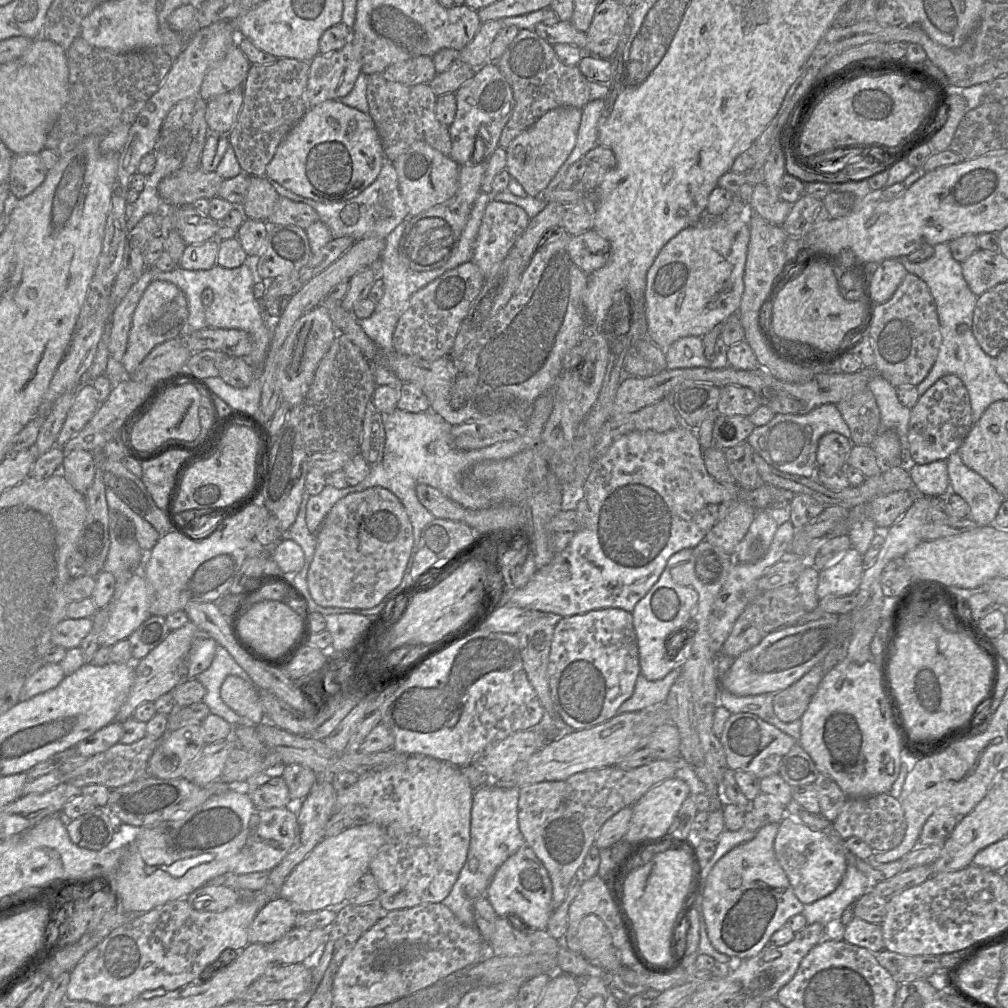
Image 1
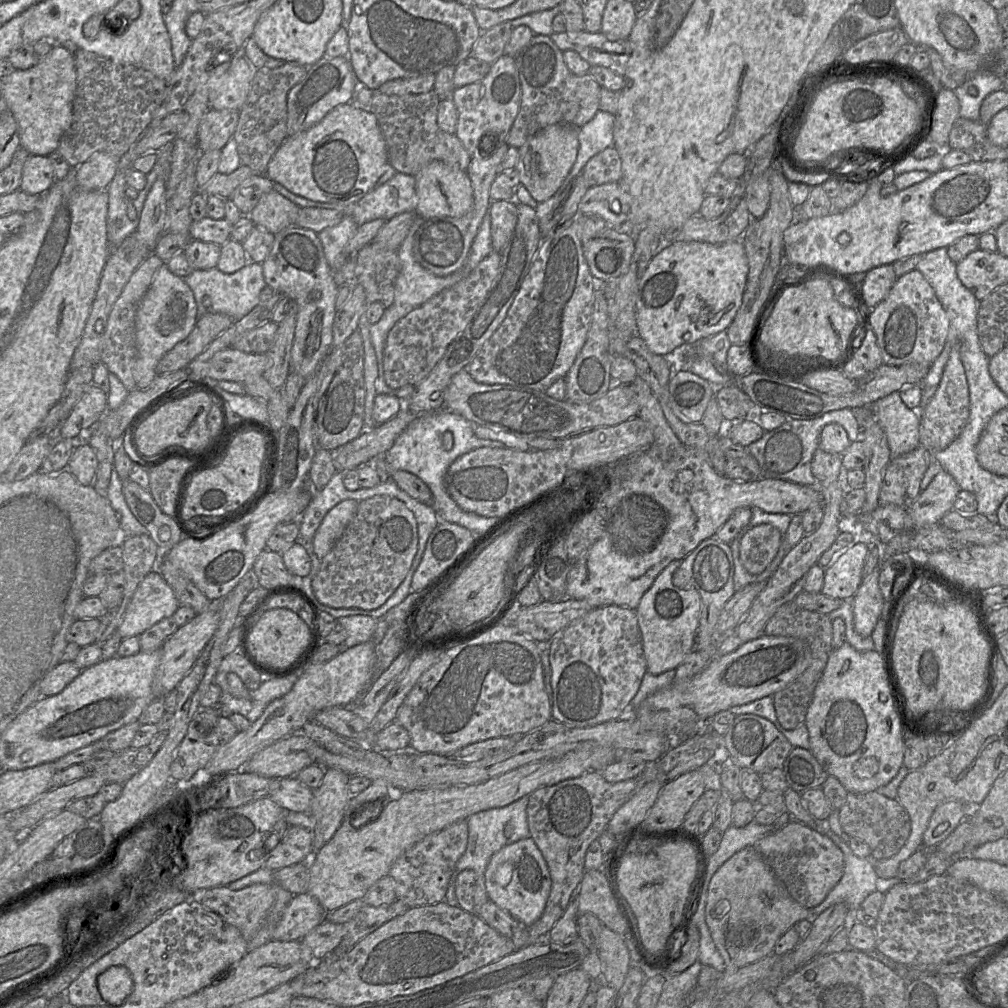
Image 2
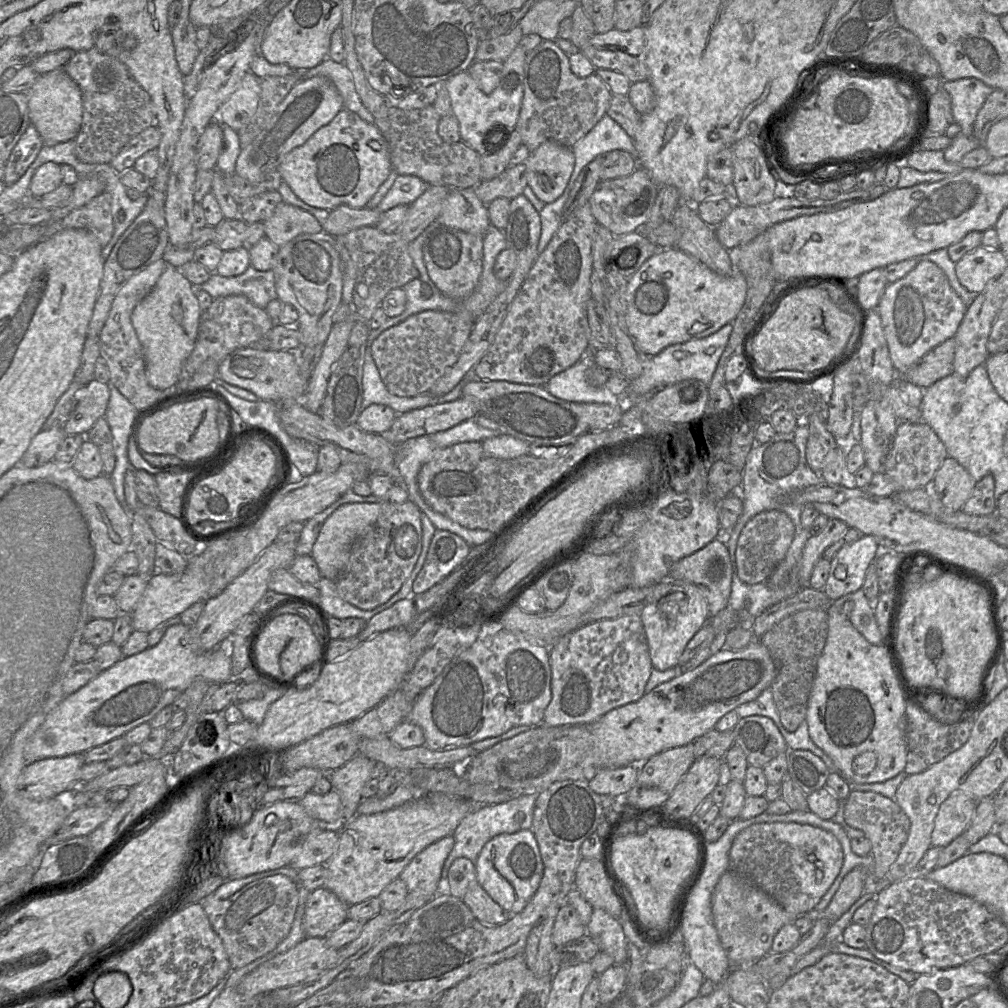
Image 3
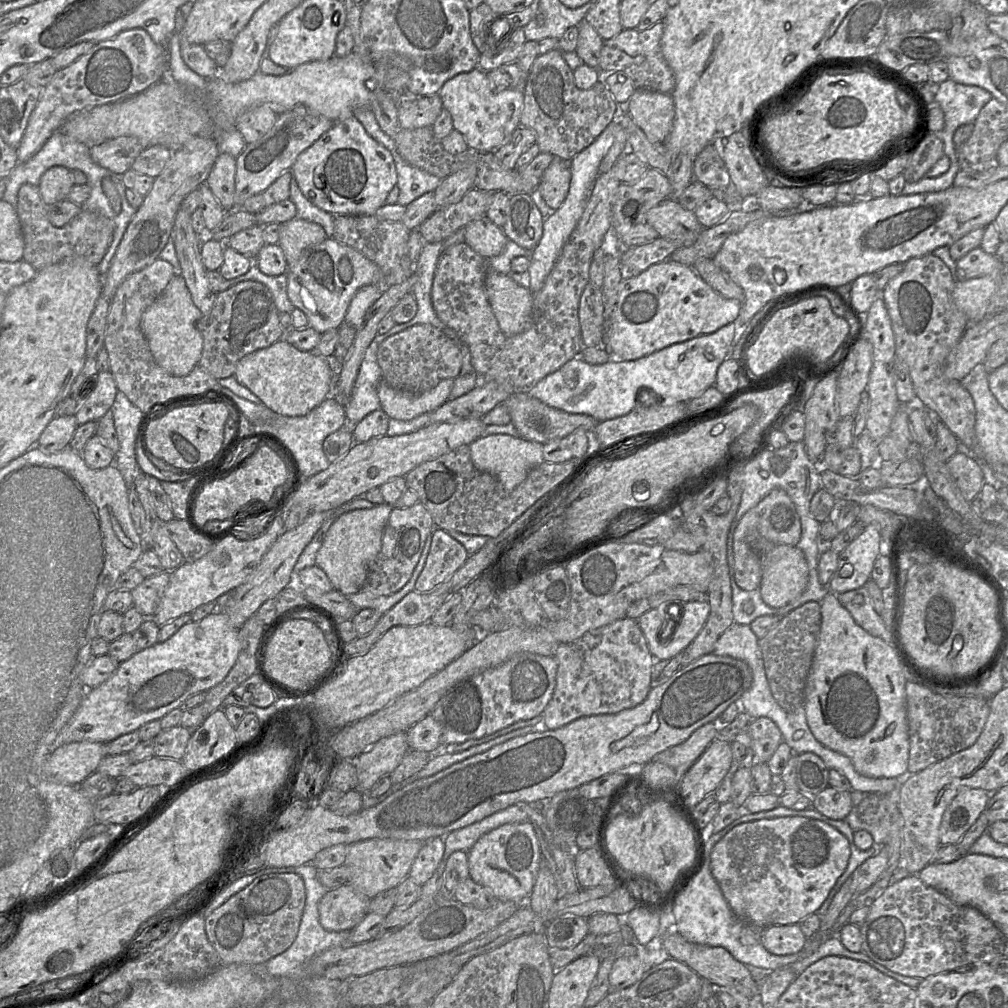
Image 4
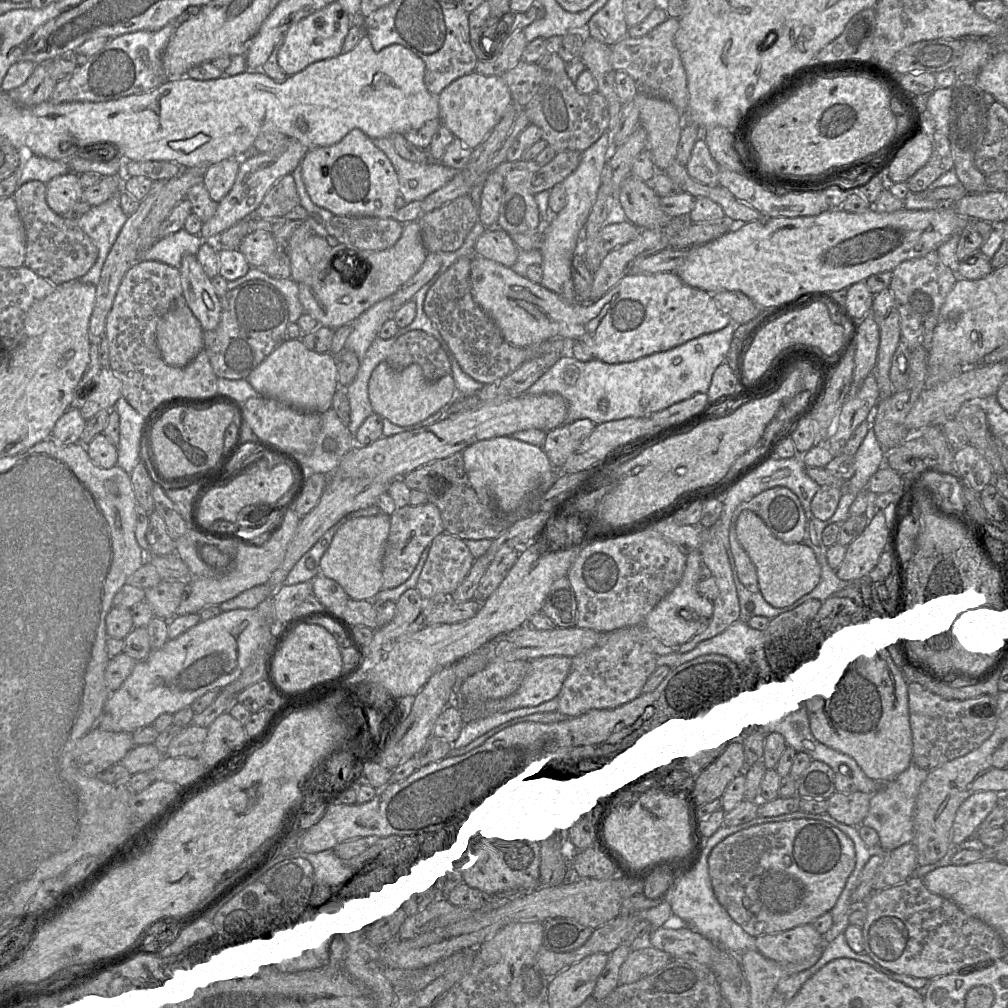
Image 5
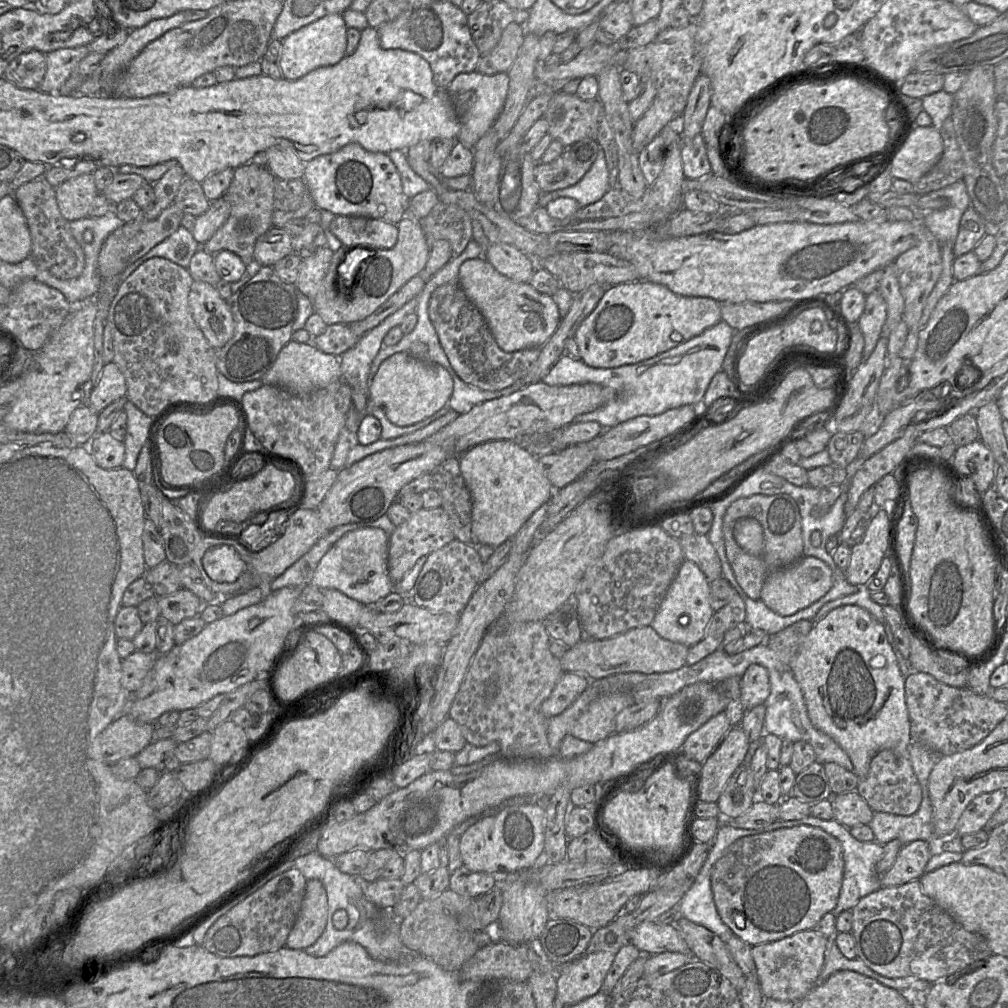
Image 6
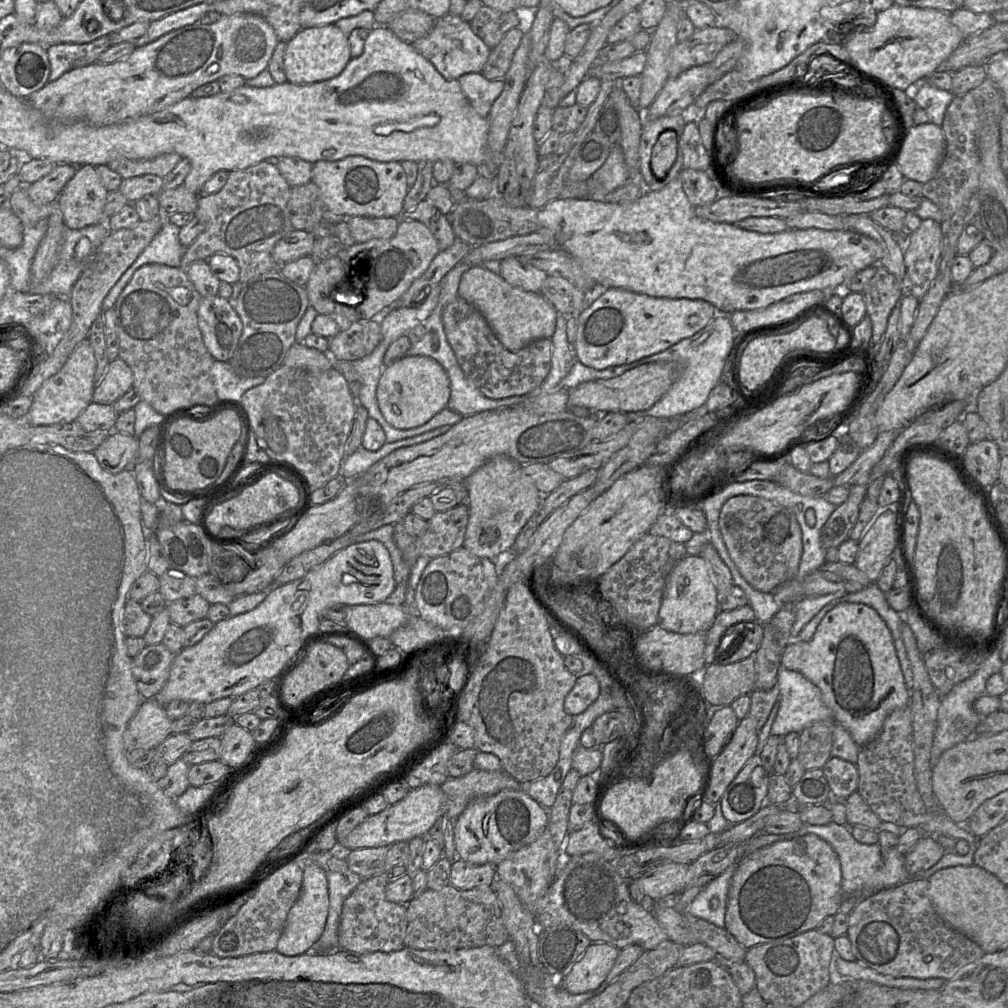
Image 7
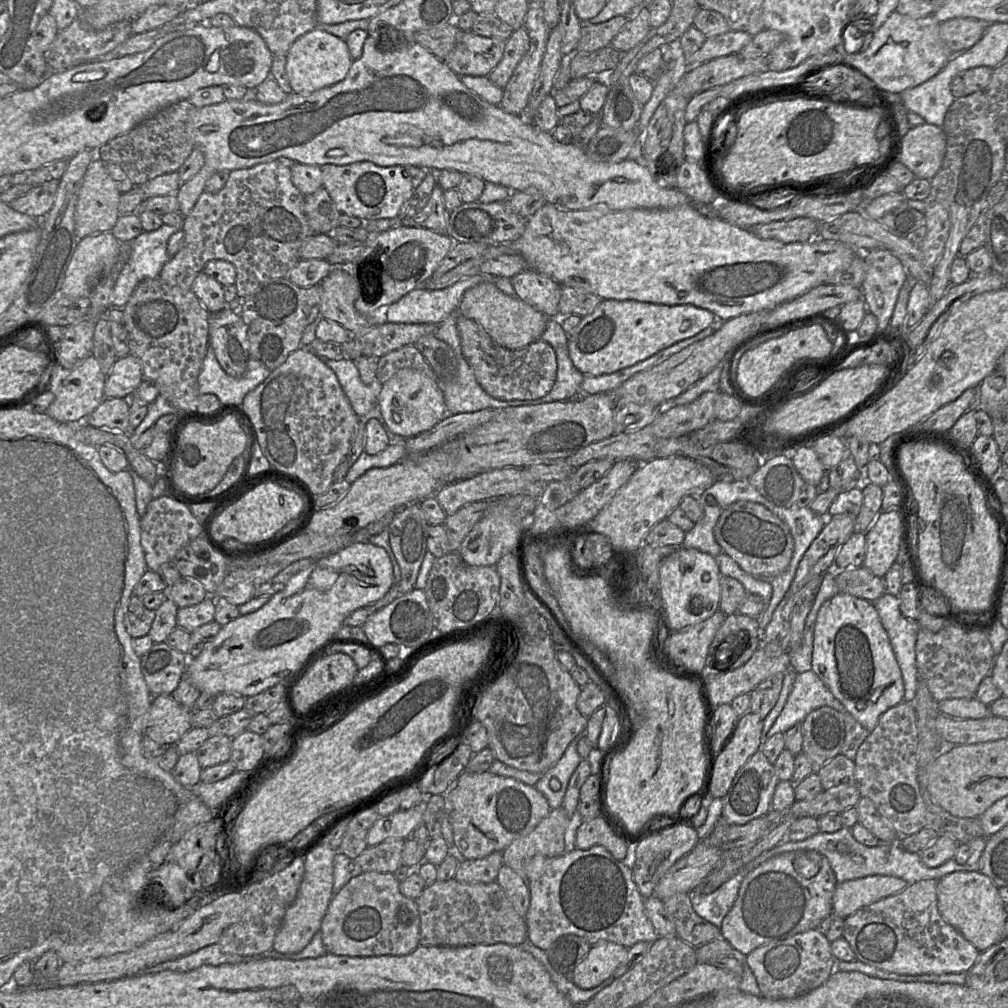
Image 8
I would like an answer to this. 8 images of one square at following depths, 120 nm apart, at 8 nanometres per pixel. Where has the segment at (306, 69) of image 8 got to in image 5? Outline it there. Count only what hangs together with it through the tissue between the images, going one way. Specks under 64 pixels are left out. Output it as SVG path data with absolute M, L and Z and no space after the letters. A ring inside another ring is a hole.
M336 1L310 14L292 25L281 40L281 47L277 54L280 68L287 76L294 75L308 65L336 57L342 52L342 45L351 27L351 17Z

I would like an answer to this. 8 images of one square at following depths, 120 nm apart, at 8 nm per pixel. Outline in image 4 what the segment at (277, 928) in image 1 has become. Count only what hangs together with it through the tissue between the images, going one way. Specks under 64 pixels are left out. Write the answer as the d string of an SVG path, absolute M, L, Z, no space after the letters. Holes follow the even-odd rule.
M351 885L329 889L318 903L319 922L328 931L350 931L368 914L369 902Z

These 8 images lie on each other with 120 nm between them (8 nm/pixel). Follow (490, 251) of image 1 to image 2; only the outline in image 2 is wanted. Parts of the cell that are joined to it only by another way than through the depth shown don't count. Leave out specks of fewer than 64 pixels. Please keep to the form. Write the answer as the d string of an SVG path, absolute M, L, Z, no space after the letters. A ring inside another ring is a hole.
M492 201L489 207L493 252L501 252L511 239L518 221L513 201Z

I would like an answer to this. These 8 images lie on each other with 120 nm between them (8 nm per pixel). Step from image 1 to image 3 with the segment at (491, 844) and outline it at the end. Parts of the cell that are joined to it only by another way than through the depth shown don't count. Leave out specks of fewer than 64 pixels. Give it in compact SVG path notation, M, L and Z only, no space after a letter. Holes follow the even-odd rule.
M539 793L522 794L519 797L514 798L508 802L482 806L480 808L477 808L472 813L468 814L452 833L455 843L453 849L450 851L443 864L437 887L437 895L449 894L449 884L447 879L448 871L455 859L465 857L470 859L474 863L479 856L483 846L493 837L500 834L511 834L520 830L531 829L534 807L538 794ZM518 813L524 814L524 819L521 823L516 823L515 821L515 816Z

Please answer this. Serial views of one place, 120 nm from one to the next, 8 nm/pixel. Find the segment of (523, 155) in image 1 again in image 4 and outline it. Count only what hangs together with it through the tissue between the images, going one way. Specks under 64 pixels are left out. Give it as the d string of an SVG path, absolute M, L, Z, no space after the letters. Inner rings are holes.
M554 157L543 172L537 189L546 204L557 210L565 201L571 181L569 161Z

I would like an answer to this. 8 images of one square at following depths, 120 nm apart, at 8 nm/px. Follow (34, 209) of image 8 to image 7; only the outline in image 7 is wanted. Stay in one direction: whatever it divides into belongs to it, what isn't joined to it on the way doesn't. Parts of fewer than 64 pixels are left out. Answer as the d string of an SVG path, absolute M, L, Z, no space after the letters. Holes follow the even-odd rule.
M59 164L49 174L29 185L23 185L27 189L30 199L38 205L44 205L56 200L67 184L76 173L77 166L72 164Z

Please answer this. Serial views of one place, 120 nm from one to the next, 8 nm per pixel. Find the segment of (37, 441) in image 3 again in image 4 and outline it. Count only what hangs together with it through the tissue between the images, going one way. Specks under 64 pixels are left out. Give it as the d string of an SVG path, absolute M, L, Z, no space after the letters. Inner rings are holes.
M75 415L54 417L40 435L37 441L38 448L46 454L69 448L77 427Z

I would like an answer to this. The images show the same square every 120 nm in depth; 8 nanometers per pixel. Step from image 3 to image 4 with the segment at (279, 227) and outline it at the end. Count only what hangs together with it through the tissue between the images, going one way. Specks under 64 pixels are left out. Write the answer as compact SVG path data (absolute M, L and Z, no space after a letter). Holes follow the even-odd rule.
M296 217L280 225L278 245L289 265L300 257L305 248L321 243L326 238L322 226Z

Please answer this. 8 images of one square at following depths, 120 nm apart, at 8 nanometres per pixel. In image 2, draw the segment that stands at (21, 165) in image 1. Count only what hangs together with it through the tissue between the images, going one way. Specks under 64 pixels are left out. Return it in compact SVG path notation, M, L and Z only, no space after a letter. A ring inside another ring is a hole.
M30 155L23 166L20 189L28 194L42 195L55 181L49 156Z

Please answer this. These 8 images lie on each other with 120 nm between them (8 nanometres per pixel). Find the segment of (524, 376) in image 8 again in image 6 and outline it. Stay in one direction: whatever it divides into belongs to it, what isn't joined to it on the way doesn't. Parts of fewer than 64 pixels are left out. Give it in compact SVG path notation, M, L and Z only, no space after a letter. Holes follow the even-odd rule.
M458 280L434 290L428 305L429 318L440 344L458 376L483 390L497 391L522 379L540 355L540 347L505 352L497 344L486 320L468 299Z

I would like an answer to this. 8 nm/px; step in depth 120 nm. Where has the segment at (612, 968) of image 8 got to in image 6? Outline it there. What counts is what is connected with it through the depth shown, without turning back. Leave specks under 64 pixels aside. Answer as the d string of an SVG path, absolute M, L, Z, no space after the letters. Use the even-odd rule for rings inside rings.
M599 951L583 954L556 974L556 998L564 1005L576 1004L601 990L615 954Z

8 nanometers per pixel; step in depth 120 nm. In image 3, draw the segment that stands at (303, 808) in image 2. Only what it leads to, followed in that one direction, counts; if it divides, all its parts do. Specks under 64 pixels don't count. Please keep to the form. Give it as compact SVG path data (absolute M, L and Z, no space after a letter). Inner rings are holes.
M333 790L324 795L308 792L299 802L311 817L320 821L322 828L335 830L342 821L340 796Z

